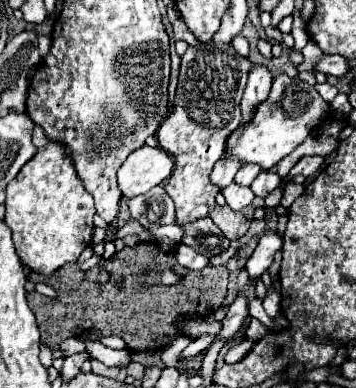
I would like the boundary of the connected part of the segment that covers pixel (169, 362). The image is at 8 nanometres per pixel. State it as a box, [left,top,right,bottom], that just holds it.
[162,335,192,367]

